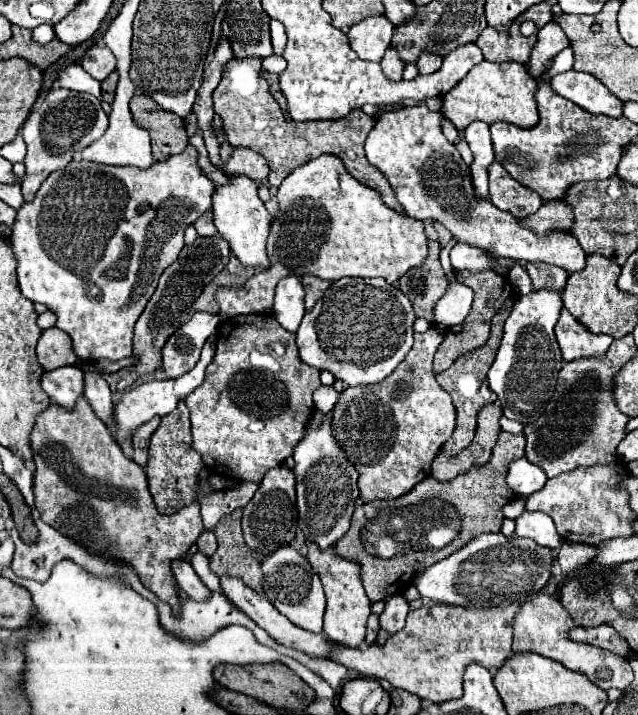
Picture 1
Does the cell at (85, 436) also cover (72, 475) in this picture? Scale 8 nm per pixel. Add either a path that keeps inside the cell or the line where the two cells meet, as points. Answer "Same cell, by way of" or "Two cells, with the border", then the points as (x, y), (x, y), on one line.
Same cell, by way of (78, 457)

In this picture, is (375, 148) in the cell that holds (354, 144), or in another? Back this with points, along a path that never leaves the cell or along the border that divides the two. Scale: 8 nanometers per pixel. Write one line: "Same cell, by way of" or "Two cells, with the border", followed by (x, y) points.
Two cells, with the border (376, 119), (375, 126), (370, 130), (365, 143), (366, 158), (384, 173), (390, 186), (396, 193), (397, 201), (404, 207), (406, 215)

